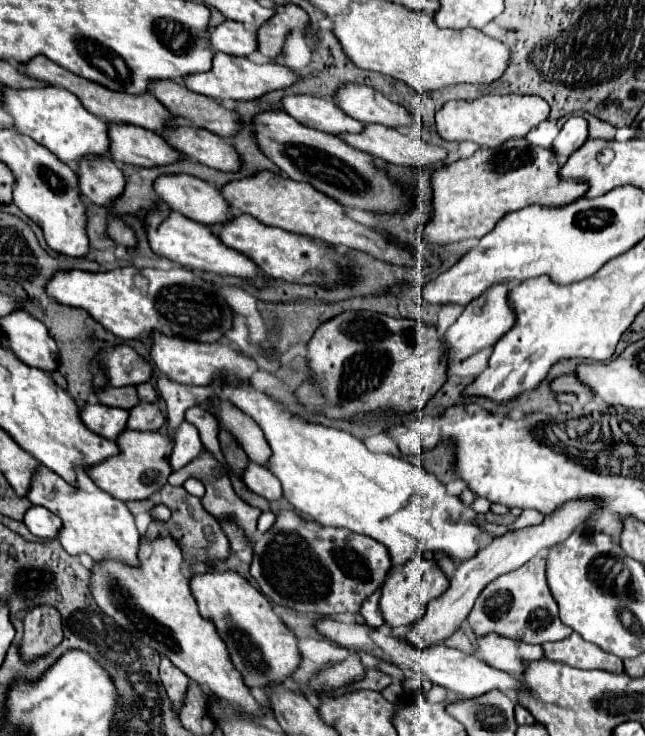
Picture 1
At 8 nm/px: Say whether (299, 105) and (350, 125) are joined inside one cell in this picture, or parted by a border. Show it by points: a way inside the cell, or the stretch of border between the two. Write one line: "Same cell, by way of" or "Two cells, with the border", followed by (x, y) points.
Same cell, by way of (325, 122)

